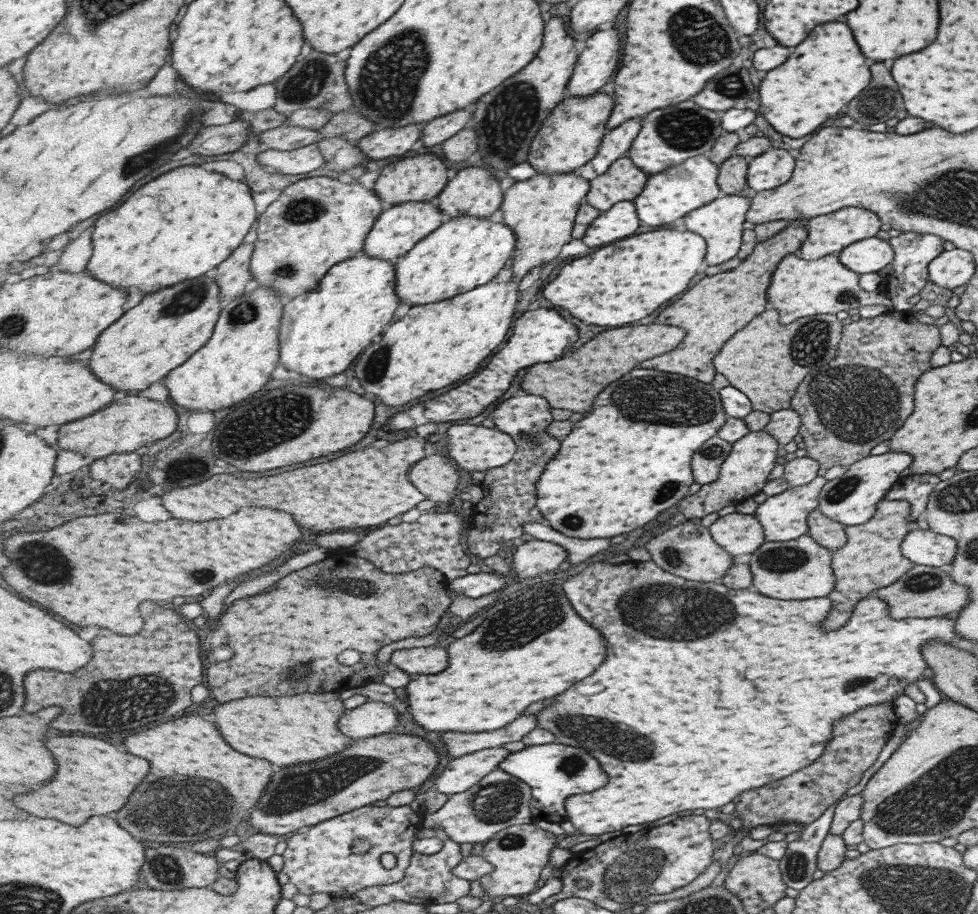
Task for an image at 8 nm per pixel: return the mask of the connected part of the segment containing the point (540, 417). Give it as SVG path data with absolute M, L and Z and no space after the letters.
M517 396L505 400L490 416L495 420L494 426L503 432L508 432L516 440L517 450L515 460L500 468L486 472L481 483L484 494L478 504L473 507L472 526L469 528L467 540L468 551L482 560L495 556L499 550L505 549L505 544L514 538L525 539L525 524L540 522L545 518L537 508L537 482L541 480L547 464L557 456L561 448L561 440L551 436L547 428L553 424L551 404L543 396Z

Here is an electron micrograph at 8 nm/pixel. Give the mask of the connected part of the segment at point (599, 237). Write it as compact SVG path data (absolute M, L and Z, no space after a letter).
M621 202L617 208L609 212L602 211L602 215L593 221L581 239L591 248L601 248L615 240L633 236L641 228L641 220L633 202Z

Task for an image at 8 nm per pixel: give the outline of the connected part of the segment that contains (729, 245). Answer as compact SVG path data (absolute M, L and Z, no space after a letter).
M728 194L684 216L686 230L700 234L708 241L708 266L719 266L735 258L741 244L742 230L746 227L749 207L749 200L743 198L743 194Z

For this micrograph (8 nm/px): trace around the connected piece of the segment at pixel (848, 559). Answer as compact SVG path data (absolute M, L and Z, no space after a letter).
M885 500L877 502L873 516L860 525L846 526L847 542L837 548L831 556L831 568L835 576L835 588L827 596L833 610L823 622L825 630L841 628L857 600L867 597L872 591L893 584L914 565L900 553L900 544L905 534L915 527L910 516L910 507L905 500Z

